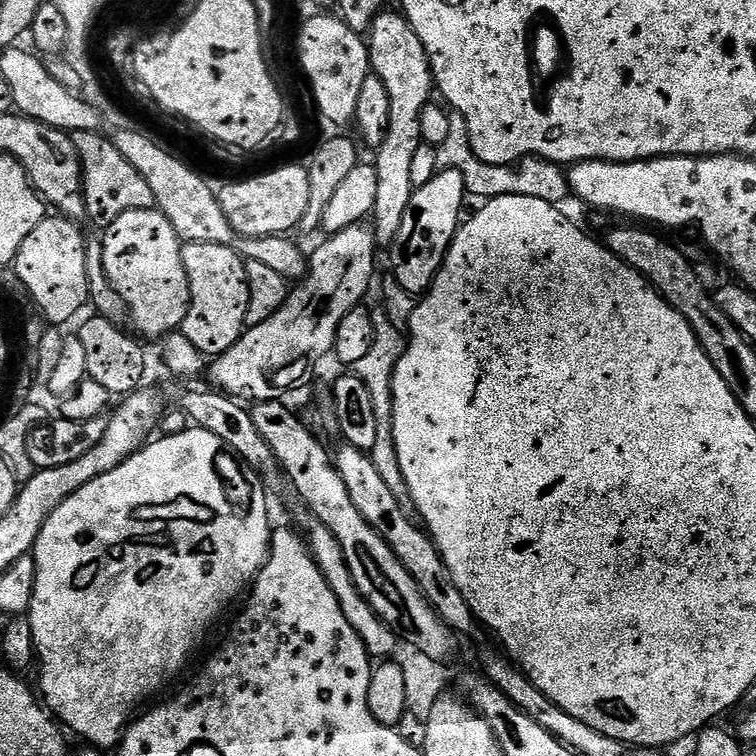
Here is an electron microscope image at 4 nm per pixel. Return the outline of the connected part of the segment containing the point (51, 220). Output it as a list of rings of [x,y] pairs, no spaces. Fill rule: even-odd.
[[[48,214],[30,234],[26,234],[26,242],[18,250],[14,261],[14,275],[24,283],[31,303],[36,303],[39,315],[43,317],[49,325],[64,326],[67,320],[72,320],[80,311],[84,304],[89,303],[88,299],[88,278],[86,274],[86,250],[88,249],[88,240],[84,232],[80,229],[81,225],[77,221],[69,220],[67,216],[59,214]]]

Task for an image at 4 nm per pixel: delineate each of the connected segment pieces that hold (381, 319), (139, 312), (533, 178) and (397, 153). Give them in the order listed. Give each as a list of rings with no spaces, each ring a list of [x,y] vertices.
[[[376,298],[370,304],[369,312],[374,325],[374,344],[370,346],[370,351],[352,366],[353,375],[362,378],[362,382],[369,387],[370,398],[373,399],[373,411],[377,418],[377,441],[374,442],[374,450],[370,453],[374,466],[377,467],[378,474],[385,479],[386,486],[394,493],[394,498],[399,500],[405,513],[413,515],[416,509],[414,497],[412,497],[402,468],[398,461],[397,446],[394,444],[393,426],[393,372],[397,368],[398,362],[402,359],[407,348],[407,335],[396,328],[384,308],[384,301]]]
[[[155,207],[130,210],[102,232],[104,273],[128,307],[130,324],[141,337],[163,338],[183,325],[190,306],[190,282],[182,262],[182,241]]]
[[[456,109],[449,111],[449,137],[437,145],[438,170],[456,169],[462,174],[465,193],[489,200],[494,197],[542,198],[544,202],[560,206],[571,195],[567,173],[557,164],[552,164],[538,156],[522,156],[510,164],[484,163],[470,146],[469,128],[466,118]]]
[[[392,11],[381,12],[380,17],[372,23],[371,33],[366,40],[371,71],[382,78],[382,86],[386,86],[386,94],[390,94],[390,126],[386,142],[382,142],[382,146],[374,152],[374,163],[378,170],[378,199],[374,202],[370,220],[374,225],[377,245],[380,246],[391,245],[398,234],[398,226],[402,226],[406,206],[410,206],[414,191],[410,170],[414,167],[414,153],[422,142],[422,110],[430,102],[431,96],[428,95],[434,92],[432,67],[428,65],[428,55],[418,34],[410,26],[407,16]]]

